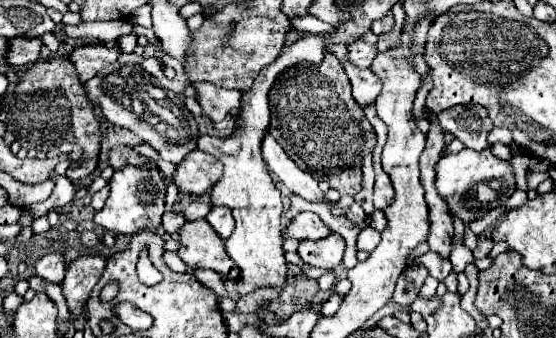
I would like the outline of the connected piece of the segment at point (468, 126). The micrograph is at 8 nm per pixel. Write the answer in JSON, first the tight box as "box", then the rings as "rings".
{"box":[437,105,493,151],"rings":[[[455,105],[441,111],[437,119],[441,127],[463,141],[465,147],[481,151],[489,145],[487,135],[493,129],[493,123],[481,105]]]}

